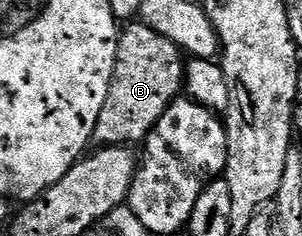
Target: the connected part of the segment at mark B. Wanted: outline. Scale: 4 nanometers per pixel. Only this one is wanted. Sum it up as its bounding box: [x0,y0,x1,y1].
[92,20,186,148]

